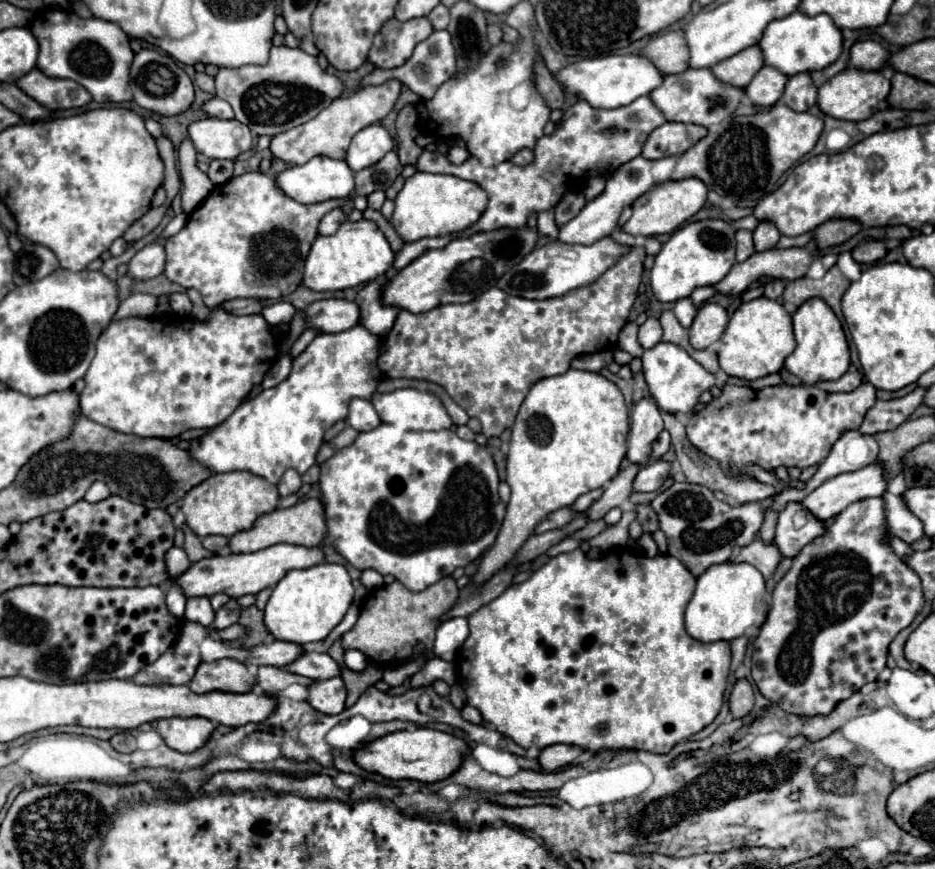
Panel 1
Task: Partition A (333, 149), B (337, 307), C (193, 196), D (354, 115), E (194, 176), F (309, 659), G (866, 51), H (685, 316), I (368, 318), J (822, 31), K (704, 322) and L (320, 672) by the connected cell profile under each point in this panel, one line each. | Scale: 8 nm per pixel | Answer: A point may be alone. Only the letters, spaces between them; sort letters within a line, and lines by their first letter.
A D
B
C E
F L
G
H
I
J
K

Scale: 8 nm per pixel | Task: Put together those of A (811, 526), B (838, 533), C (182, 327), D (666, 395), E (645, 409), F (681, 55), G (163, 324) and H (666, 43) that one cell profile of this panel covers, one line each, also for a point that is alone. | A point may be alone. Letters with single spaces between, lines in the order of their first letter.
A
B
C G
D
E
F H

